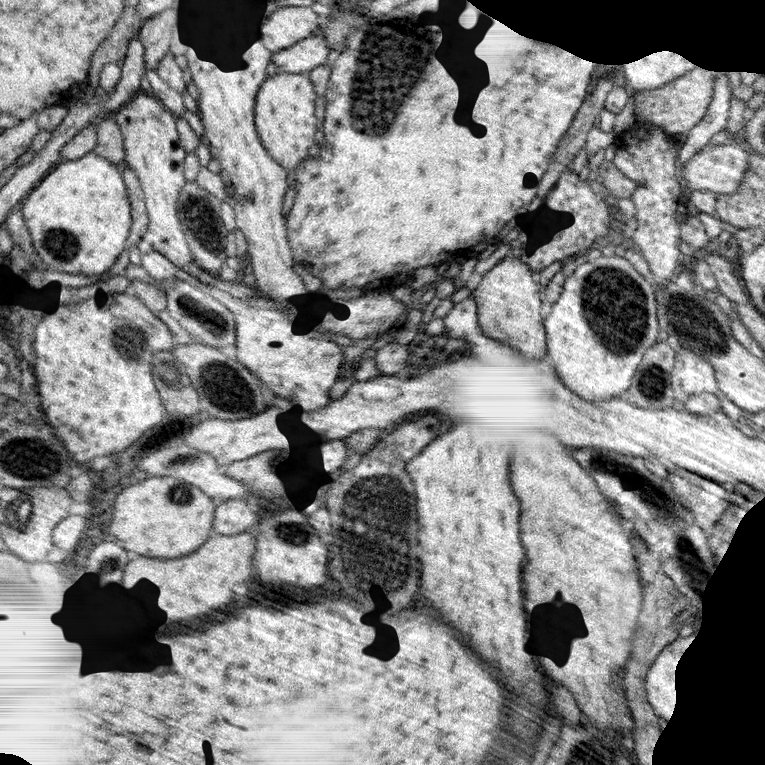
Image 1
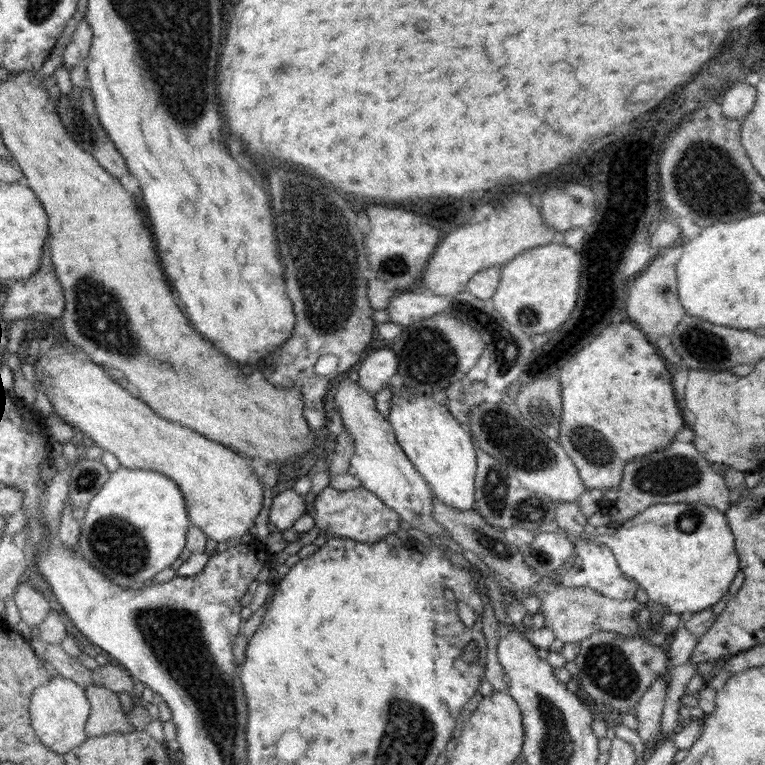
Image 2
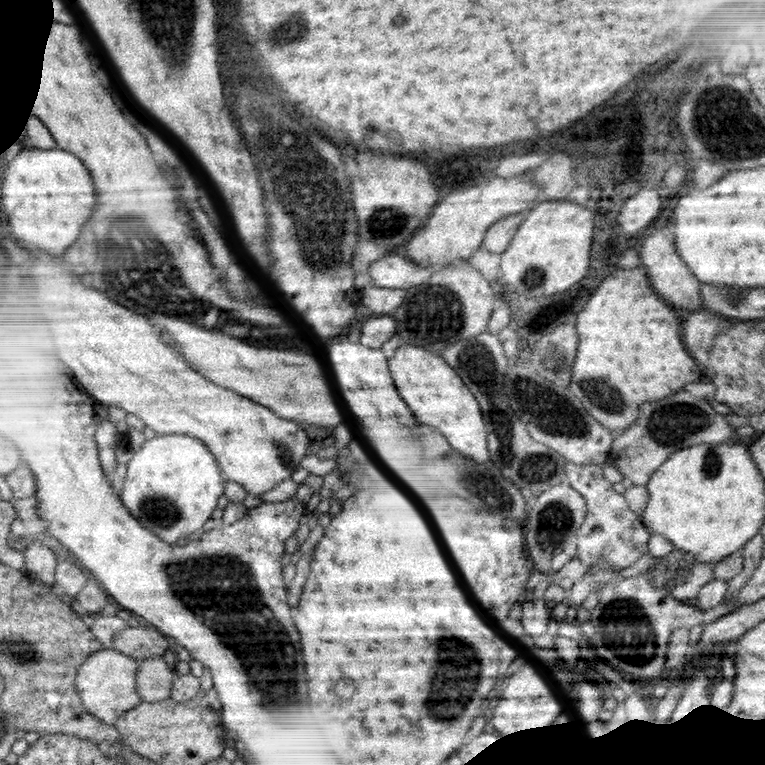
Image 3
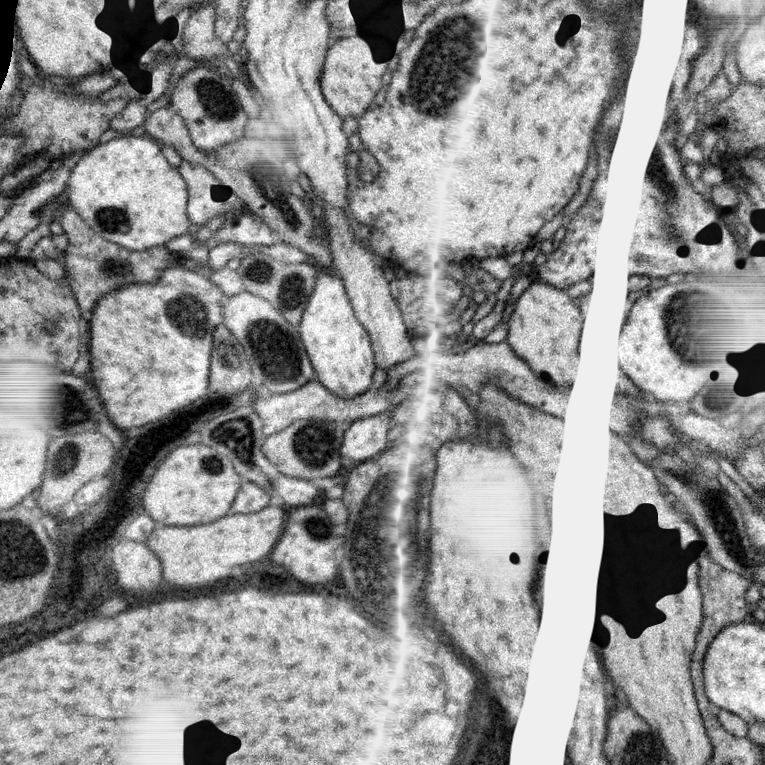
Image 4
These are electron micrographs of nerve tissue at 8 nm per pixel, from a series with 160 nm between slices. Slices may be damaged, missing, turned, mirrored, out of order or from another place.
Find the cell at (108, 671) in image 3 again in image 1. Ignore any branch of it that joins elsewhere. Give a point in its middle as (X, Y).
(718, 167)

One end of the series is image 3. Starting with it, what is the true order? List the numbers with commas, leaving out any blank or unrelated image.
3, 2, 4, 1

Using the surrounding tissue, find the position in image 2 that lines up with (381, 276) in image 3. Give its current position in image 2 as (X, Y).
(380, 309)

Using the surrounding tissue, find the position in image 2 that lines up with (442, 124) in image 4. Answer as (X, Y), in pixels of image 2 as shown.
(392, 696)

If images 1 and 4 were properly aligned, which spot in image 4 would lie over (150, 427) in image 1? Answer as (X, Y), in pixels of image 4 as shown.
(200, 396)

